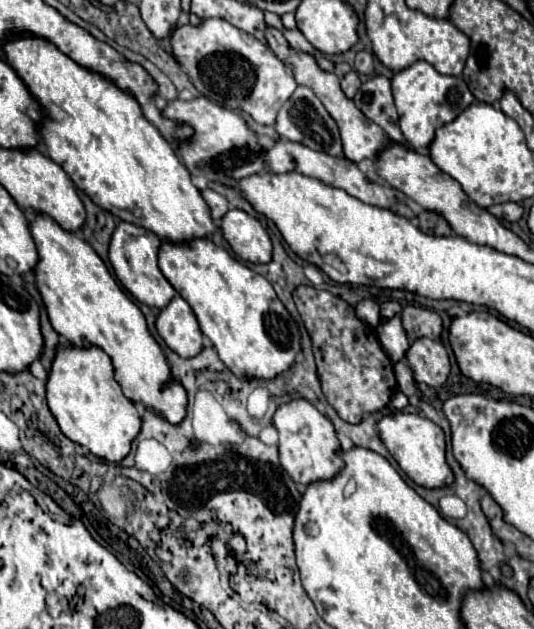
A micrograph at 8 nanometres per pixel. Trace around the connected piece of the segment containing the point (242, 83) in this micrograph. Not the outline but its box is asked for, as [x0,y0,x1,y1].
[171,18,297,126]

